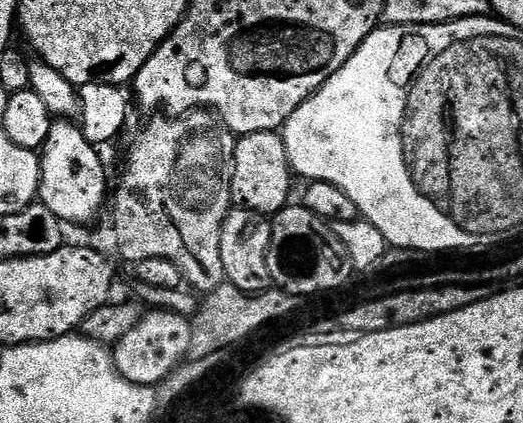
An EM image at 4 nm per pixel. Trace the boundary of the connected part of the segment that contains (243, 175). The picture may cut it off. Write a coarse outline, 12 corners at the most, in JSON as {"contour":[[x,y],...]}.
{"contour":[[280,132],[236,138],[234,206],[290,204],[295,174]]}

